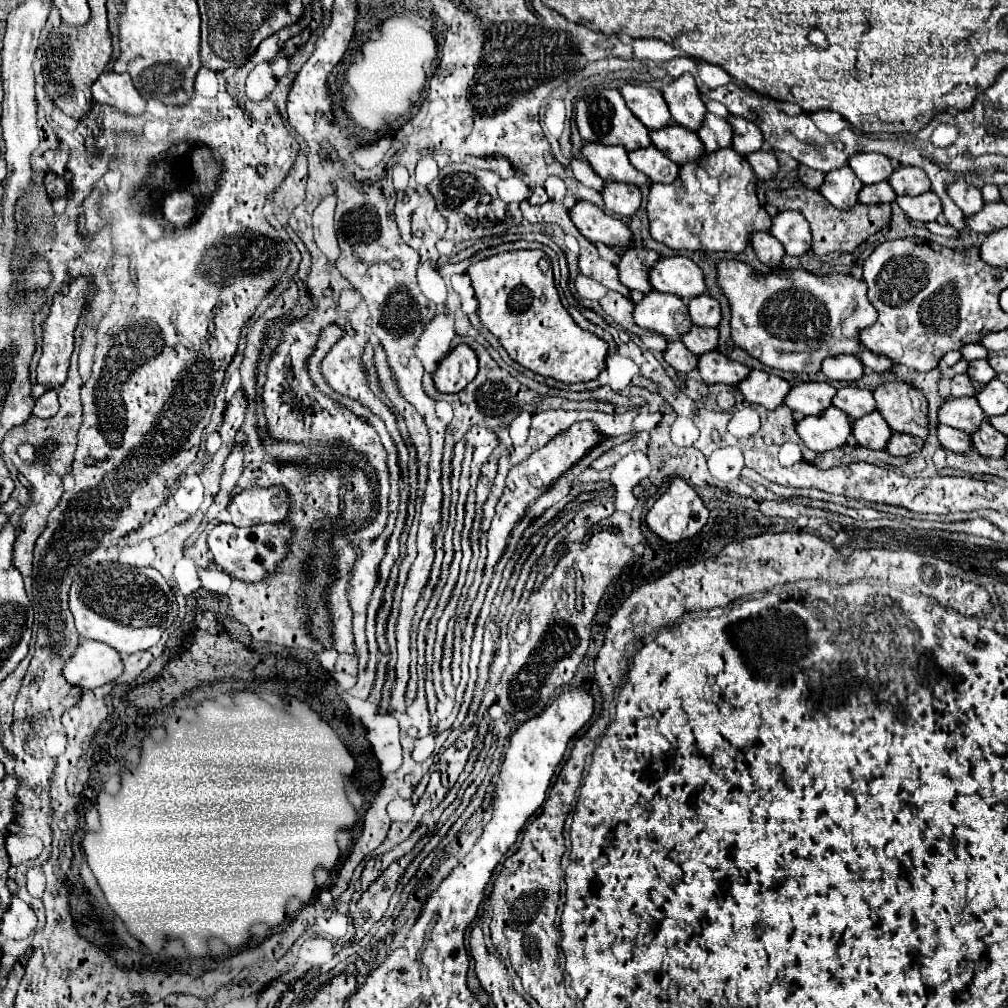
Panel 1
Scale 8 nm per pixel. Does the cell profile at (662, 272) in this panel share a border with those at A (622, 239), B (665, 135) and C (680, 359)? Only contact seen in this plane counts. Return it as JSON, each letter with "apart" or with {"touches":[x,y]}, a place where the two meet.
{"A":"apart","B":"apart","C":"apart"}

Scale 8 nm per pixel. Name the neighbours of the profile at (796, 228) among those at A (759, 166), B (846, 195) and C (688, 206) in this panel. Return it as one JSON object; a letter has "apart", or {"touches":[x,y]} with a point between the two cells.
{"A":"apart","B":"apart","C":{"touches":[769,223]}}

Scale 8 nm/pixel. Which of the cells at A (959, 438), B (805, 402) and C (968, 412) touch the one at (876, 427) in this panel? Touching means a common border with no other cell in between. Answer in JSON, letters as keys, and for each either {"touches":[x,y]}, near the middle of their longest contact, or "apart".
{"A":"apart","B":"apart","C":"apart"}

